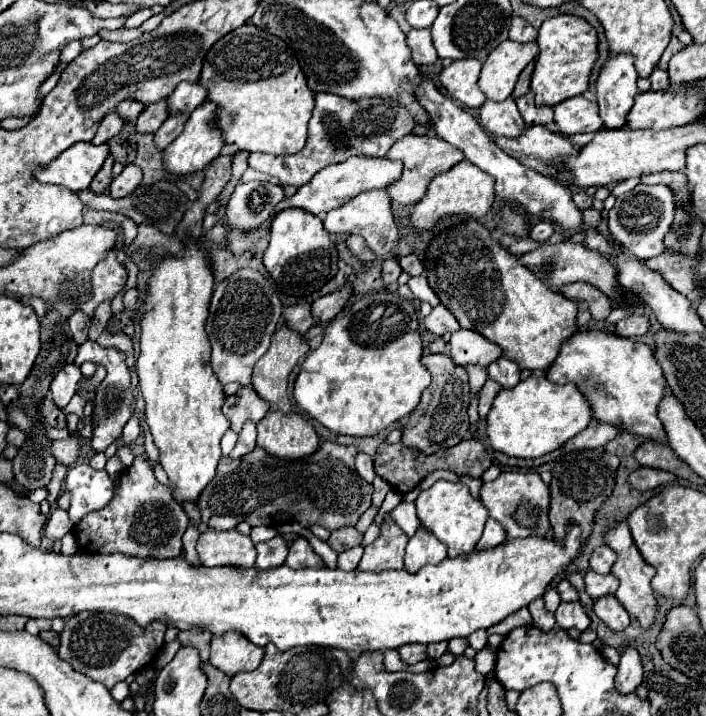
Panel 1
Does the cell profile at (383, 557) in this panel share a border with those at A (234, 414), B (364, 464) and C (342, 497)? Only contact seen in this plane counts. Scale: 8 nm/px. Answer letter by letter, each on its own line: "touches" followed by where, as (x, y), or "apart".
A: apart
B: apart
C: apart

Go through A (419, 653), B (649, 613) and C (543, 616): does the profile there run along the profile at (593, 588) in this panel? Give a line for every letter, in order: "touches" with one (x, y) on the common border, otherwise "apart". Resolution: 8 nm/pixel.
A: apart
B: touches (618, 581)
C: apart

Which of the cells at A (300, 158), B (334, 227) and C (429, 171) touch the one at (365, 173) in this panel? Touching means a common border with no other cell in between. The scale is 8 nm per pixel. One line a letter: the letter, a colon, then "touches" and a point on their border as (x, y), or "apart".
A: touches (342, 161)
B: touches (351, 199)
C: touches (401, 170)

